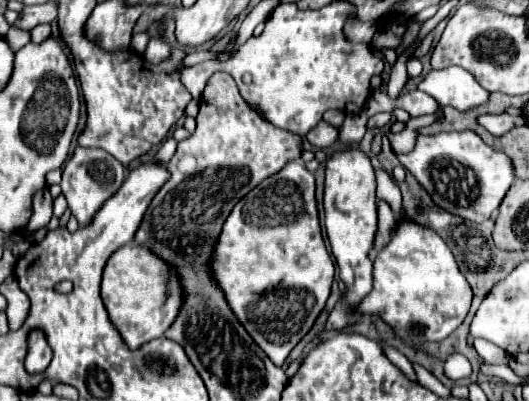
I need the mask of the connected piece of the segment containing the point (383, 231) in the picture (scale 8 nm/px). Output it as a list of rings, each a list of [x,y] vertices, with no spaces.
[[[379,203],[379,231],[377,231],[377,241],[375,241],[375,247],[371,251],[371,259],[375,259],[377,251],[383,247],[383,243],[387,241],[389,237],[389,229],[395,225],[395,217],[393,217],[393,211],[387,203]]]

